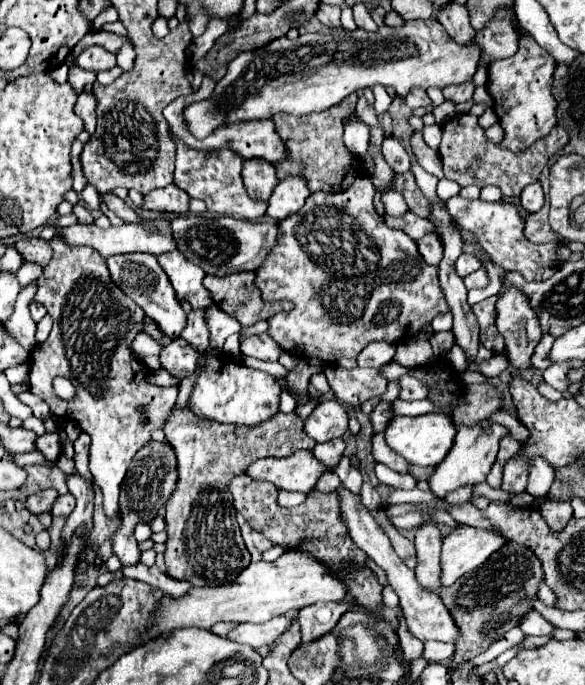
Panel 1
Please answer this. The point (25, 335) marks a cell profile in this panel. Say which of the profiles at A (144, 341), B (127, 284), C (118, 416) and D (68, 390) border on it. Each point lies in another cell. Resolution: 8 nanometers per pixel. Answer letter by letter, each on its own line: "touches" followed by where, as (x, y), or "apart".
A: apart
B: apart
C: touches (35, 291)
D: apart

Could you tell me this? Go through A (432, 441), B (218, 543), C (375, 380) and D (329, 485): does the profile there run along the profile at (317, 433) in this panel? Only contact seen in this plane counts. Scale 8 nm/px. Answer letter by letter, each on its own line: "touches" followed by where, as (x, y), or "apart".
A: apart
B: touches (308, 434)
C: touches (342, 403)
D: apart

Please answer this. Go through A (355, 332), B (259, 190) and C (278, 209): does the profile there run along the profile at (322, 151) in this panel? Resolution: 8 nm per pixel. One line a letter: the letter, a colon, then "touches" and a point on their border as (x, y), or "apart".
A: touches (340, 190)
B: touches (276, 171)
C: touches (304, 177)

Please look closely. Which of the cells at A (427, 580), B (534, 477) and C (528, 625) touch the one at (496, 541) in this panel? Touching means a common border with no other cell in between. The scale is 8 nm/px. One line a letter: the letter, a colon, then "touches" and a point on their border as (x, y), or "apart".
A: touches (439, 560)
B: apart
C: apart

